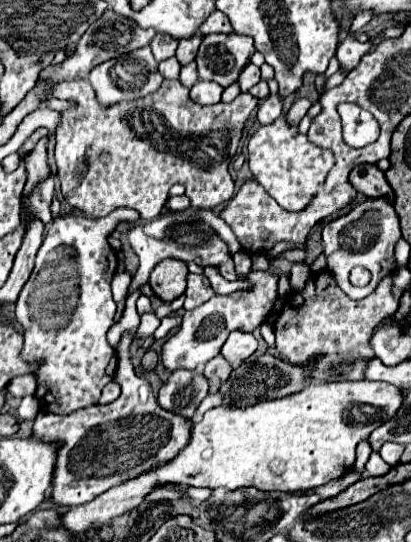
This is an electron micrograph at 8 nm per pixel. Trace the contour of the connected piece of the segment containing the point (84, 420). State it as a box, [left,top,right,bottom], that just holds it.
[33,333,193,505]

